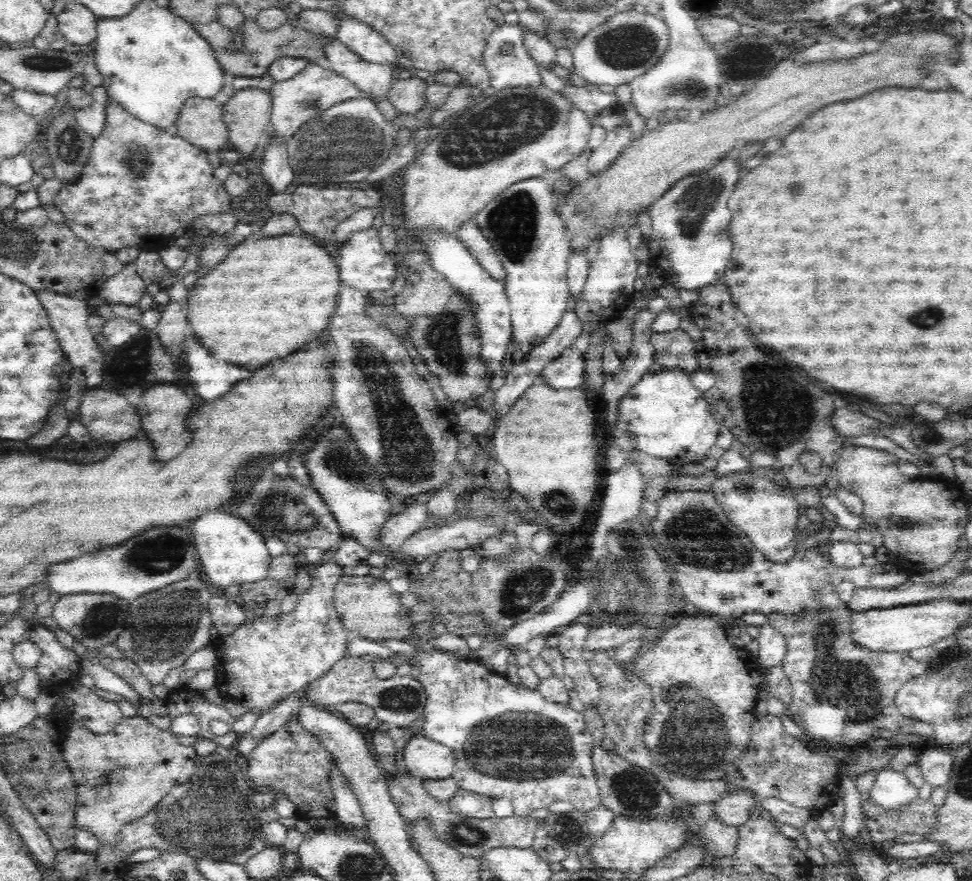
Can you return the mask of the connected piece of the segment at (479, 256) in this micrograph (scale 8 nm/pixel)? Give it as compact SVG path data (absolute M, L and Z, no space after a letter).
M474 218L458 228L457 236L465 248L470 250L471 256L490 276L496 277L496 280L503 280L502 262L498 260L494 248L492 248L490 241L484 237Z

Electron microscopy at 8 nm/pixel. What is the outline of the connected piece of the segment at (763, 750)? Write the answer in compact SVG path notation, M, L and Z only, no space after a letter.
M768 714L754 720L750 748L742 758L728 765L724 779L731 787L750 792L759 807L766 803L767 798L778 798L792 806L812 811L814 819L817 812L829 809L839 797L840 775L834 758L810 752L804 742L786 733L777 716Z

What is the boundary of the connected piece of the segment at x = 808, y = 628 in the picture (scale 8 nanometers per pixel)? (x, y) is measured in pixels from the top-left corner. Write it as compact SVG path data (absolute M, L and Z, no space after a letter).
M832 585L821 592L821 600L823 613L817 619L767 615L767 622L777 628L787 642L781 665L792 685L792 698L786 714L798 722L810 706L830 704L844 710L847 726L835 744L847 749L892 738L895 734L915 733L929 742L933 736L932 725L901 716L894 706L894 696L904 684L924 675L931 665L915 660L908 653L874 651L860 646L851 635L854 612L838 598Z

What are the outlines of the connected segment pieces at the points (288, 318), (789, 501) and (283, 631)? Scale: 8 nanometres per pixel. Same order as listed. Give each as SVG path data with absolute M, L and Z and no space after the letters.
M293 233L248 239L232 247L221 264L197 280L185 301L185 312L200 344L216 358L256 370L274 358L284 358L300 350L326 328L336 308L338 288L342 283L339 272L340 266L332 257L329 246L312 237Z
M750 471L724 476L713 482L711 490L728 520L747 535L766 560L774 563L784 563L795 555L796 520L802 512L794 499L795 493L783 490L781 484L781 480L774 483Z
M328 557L320 562L313 568L312 580L310 588L299 596L297 607L288 614L280 613L277 617L248 617L247 621L238 629L236 629L236 646L234 648L228 648L228 656L222 658L222 666L216 668L215 672L218 672L218 678L216 678L215 688L218 689L220 695L222 695L224 702L234 702L236 705L240 705L242 710L246 713L254 713L258 717L263 715L264 712L271 711L272 708L276 707L280 702L283 702L288 696L292 695L293 692L302 691L306 689L314 680L318 680L322 676L325 676L328 670L331 670L334 665L344 656L344 650L348 646L348 640L351 638L351 634L344 628L338 613L336 612L335 606L333 605L333 596L335 593L335 586L338 584L340 578L342 578L342 567Z

